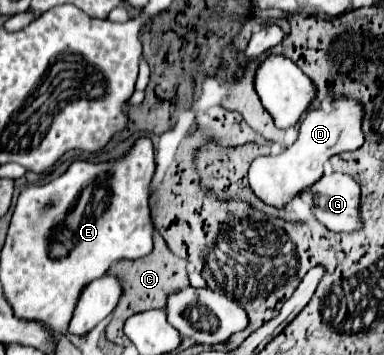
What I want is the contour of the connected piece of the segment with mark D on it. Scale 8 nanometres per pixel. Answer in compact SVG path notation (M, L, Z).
M330 93L330 111L324 107L308 109L304 119L300 121L300 133L292 147L284 149L278 155L258 157L252 161L250 167L250 187L254 193L268 205L282 207L284 195L298 195L300 191L308 189L322 177L322 165L334 155L344 151L356 151L364 145L364 133L362 133L362 119L364 119L364 107L360 101Z

